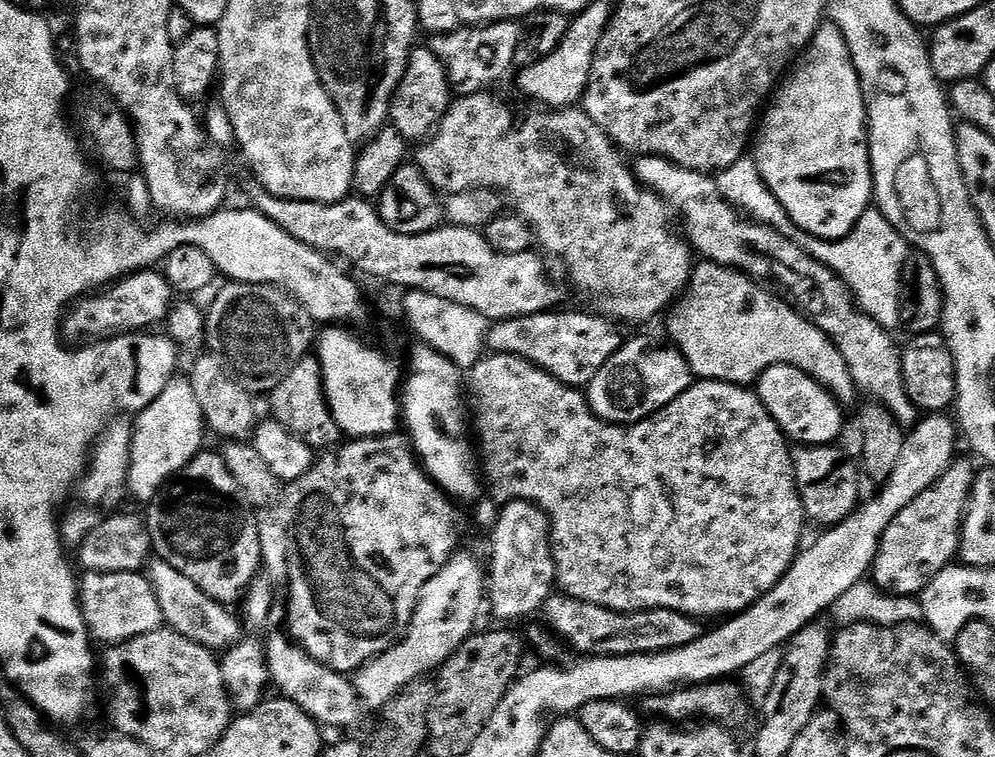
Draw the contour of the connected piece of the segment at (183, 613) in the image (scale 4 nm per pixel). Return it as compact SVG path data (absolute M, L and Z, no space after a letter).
M156 558L147 565L146 575L152 582L152 588L156 592L158 606L162 610L164 624L167 627L198 642L202 647L213 650L227 650L241 639L241 617L237 613L235 616L231 607L222 605L214 598L202 594L202 590L198 590L198 586L194 586L194 582L186 578L186 574L178 574L174 566Z

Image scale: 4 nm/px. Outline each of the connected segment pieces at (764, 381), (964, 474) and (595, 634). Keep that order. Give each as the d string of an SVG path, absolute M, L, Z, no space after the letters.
M774 364L760 375L758 395L789 441L802 444L836 444L844 428L841 401L819 380L790 364Z
M957 458L882 534L876 560L870 573L871 583L877 584L884 592L895 596L919 597L924 587L957 559L960 551L960 529L964 527L964 513L968 511L968 499L972 497L972 487L976 481L977 465Z
M567 594L551 595L542 607L543 614L548 619L547 627L567 647L569 644L570 647L577 648L580 654L588 658L671 652L674 648L690 646L690 642L694 642L702 634L701 621L697 617L669 608L650 608L646 612L615 612L576 600Z

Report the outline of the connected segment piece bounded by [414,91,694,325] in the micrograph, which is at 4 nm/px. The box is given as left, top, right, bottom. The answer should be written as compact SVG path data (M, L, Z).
M491 91L470 94L469 96L456 96L452 105L446 110L441 118L439 126L431 136L427 137L419 145L420 148L414 157L414 163L425 178L432 183L433 188L441 194L454 192L471 192L474 188L490 188L493 192L503 194L505 197L513 196L520 203L519 211L522 213L526 223L532 228L535 243L540 244L552 256L564 260L564 268L568 276L584 292L592 296L605 296L603 311L611 319L628 324L644 324L652 320L656 315L663 313L687 288L692 278L694 267L694 249L687 239L672 225L674 213L668 207L668 203L651 188L640 183L631 163L627 164L625 153L617 145L613 144L611 138L604 133L602 126L594 123L584 112L583 107L569 106L566 108L546 108L543 106L528 106L532 108L512 109L510 105L503 104L498 97L492 96Z

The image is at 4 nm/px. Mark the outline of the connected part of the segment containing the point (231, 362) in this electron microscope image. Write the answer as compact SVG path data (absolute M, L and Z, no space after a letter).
M225 283L225 288L212 300L212 305L206 308L207 320L205 334L207 336L207 351L211 355L222 358L226 370L247 392L253 394L271 394L298 366L302 357L313 351L318 340L318 325L310 318L310 314L303 306L275 284L237 284Z

